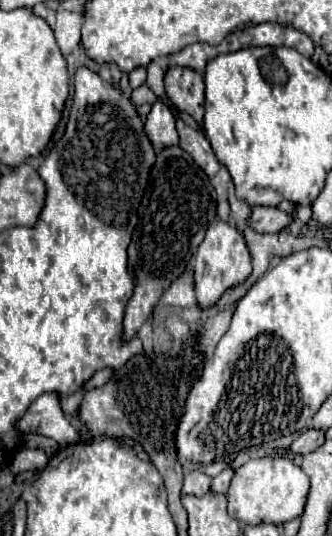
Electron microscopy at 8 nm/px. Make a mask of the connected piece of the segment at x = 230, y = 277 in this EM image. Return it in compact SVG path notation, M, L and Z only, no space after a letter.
M217 219L217 223L213 223L207 231L205 231L205 239L199 245L197 253L195 253L195 293L197 293L197 303L201 307L209 307L213 305L225 289L245 281L251 273L251 253L245 245L243 233L231 225L225 223L221 219Z

